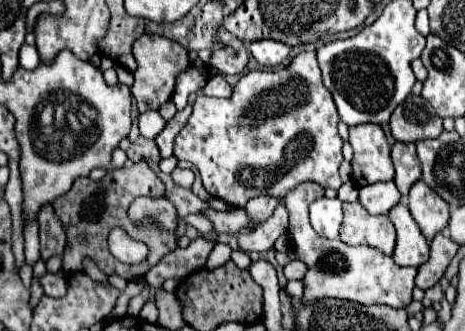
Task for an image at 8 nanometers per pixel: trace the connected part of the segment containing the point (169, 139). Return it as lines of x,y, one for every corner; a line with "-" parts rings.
168,122
166,128
156,136
156,144
158,144
162,156
170,156
170,152
174,150
174,138
180,130
182,130
182,126
170,126
170,122

